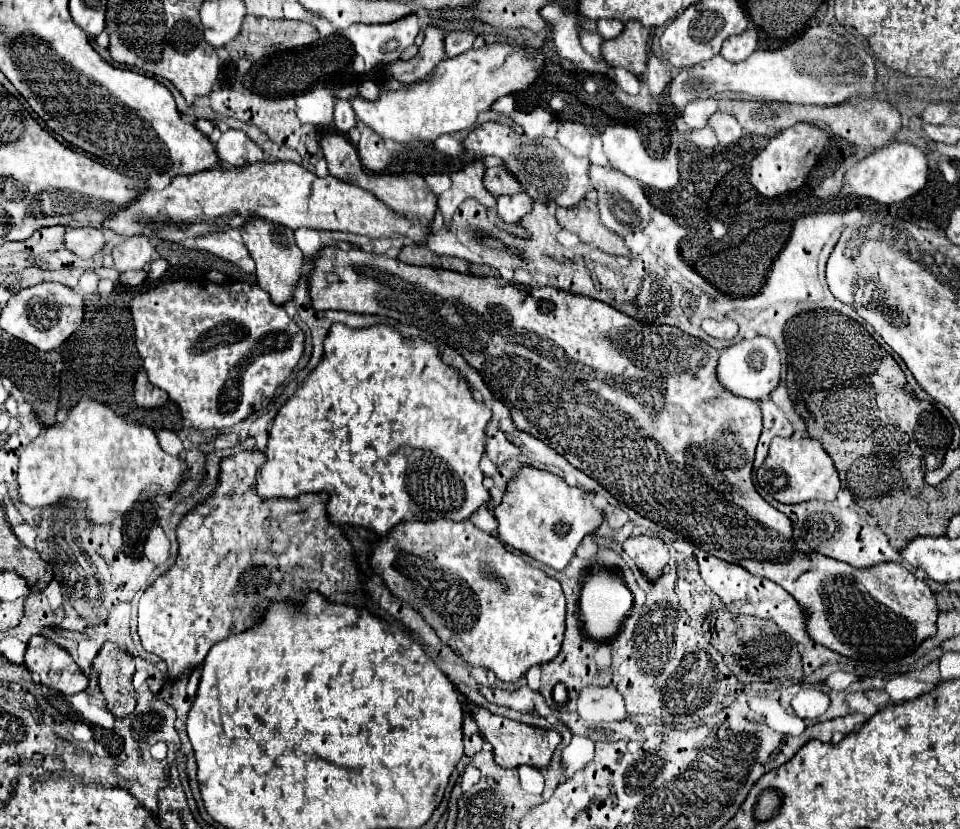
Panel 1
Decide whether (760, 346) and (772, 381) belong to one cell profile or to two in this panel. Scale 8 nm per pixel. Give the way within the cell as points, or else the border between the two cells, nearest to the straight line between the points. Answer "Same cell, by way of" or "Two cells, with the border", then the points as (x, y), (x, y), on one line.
Same cell, by way of (769, 358)

